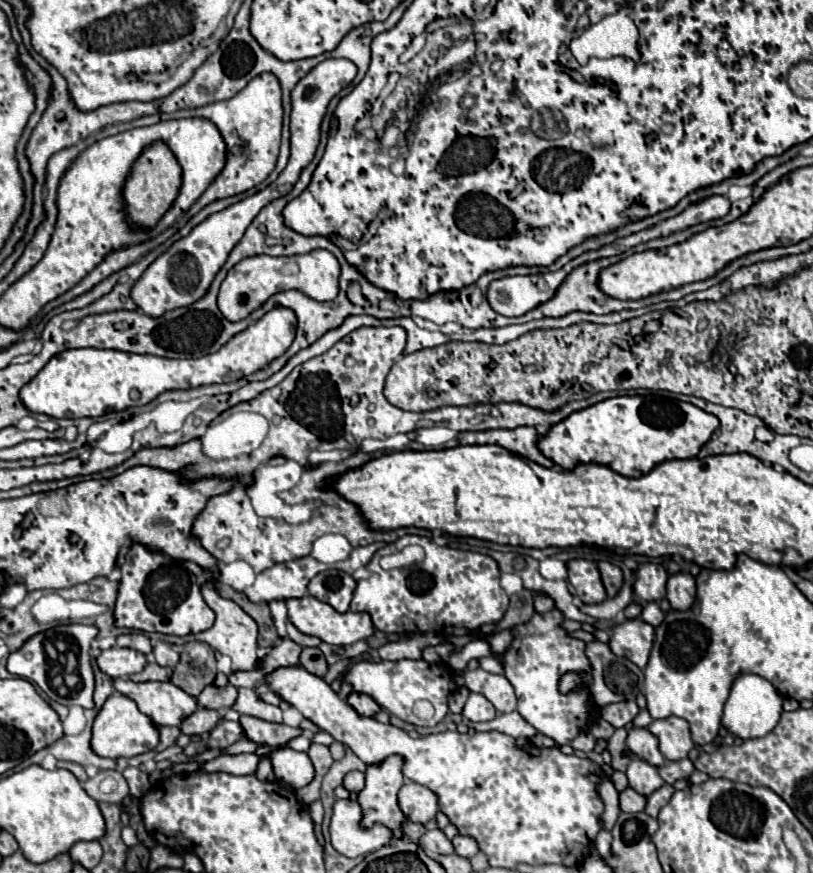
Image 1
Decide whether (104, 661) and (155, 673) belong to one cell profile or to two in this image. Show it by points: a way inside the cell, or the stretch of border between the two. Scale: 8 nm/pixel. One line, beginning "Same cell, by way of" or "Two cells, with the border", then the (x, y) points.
Two cells, with the border (129, 679), (132, 675), (135, 675), (136, 673), (140, 673), (140, 671), (143, 671), (146, 668), (146, 665), (148, 665), (149, 659)

